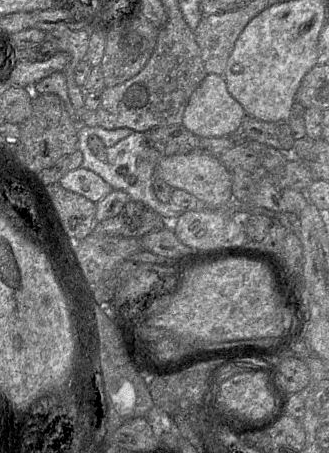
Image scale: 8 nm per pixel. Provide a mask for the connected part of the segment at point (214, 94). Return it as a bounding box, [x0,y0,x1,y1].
[182,74,246,137]

